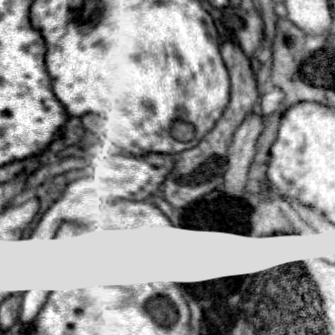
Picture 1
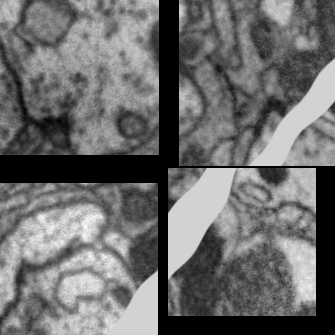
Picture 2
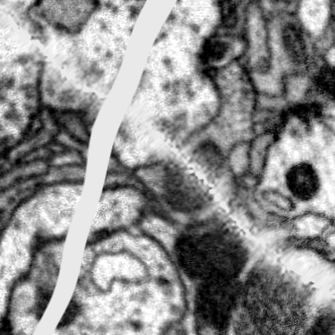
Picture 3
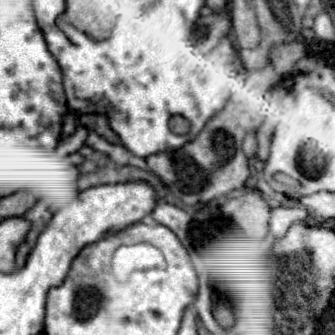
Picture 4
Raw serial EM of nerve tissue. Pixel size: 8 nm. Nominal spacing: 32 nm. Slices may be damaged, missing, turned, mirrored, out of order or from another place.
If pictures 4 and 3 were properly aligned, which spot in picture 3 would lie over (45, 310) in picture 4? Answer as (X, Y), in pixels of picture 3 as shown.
(9, 307)

